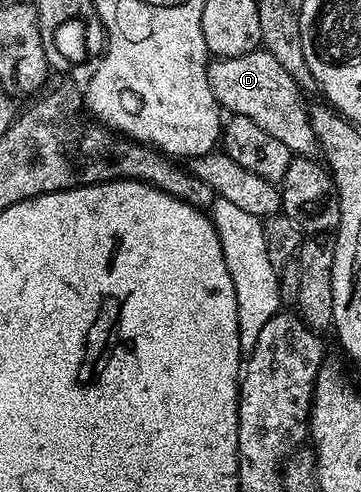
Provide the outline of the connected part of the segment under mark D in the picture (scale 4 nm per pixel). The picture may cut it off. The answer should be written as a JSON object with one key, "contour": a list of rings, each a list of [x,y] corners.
{"contour":[[[257,48],[242,56],[233,58],[216,58],[208,63],[208,83],[210,92],[214,92],[216,103],[229,115],[246,116],[246,120],[254,120],[258,128],[270,132],[277,140],[282,140],[293,155],[312,156],[317,153],[318,143],[314,136],[314,128],[309,107],[304,107],[305,95],[299,86],[270,56],[270,52]]]}

